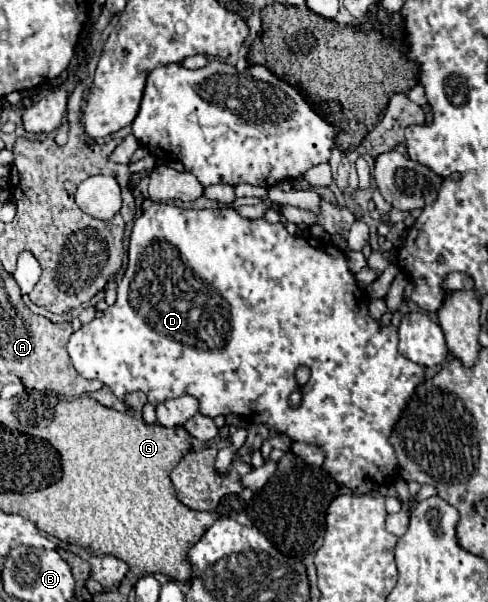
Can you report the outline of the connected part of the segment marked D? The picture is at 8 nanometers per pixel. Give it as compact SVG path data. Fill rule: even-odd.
M157 202L151 204L137 220L131 232L129 240L129 264L127 272L117 288L117 302L115 306L107 308L107 312L101 318L95 318L89 324L83 324L81 330L73 332L67 344L67 352L71 356L71 362L75 370L87 378L87 380L99 380L105 386L113 390L113 394L123 400L125 394L141 390L147 394L147 400L157 406L165 400L189 394L199 398L201 414L215 418L219 414L237 414L243 416L249 422L265 424L267 428L277 428L279 432L287 434L293 442L307 442L317 444L325 450L325 462L323 468L339 482L349 488L355 488L363 480L375 480L379 484L391 484L393 478L399 472L395 452L391 444L387 442L393 424L401 416L407 400L411 398L417 384L423 382L423 368L419 364L413 364L405 356L397 352L397 328L387 326L385 330L379 326L379 322L371 320L369 312L361 312L361 302L365 298L365 292L355 286L355 278L351 276L349 262L345 254L333 246L329 240L317 240L313 236L291 236L281 222L269 224L265 218L259 220L247 220L239 216L235 210L189 210L179 208L175 204ZM299 366L307 366L311 370L311 378L303 388L303 404L293 410L289 408L289 394L297 388L295 370Z

